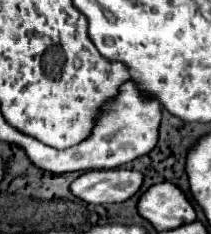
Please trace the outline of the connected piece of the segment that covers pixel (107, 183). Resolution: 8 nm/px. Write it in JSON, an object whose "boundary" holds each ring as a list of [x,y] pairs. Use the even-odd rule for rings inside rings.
{"boundary":[[[91,170],[71,184],[71,192],[91,204],[111,204],[129,200],[139,192],[141,184],[143,174],[137,170]]]}

